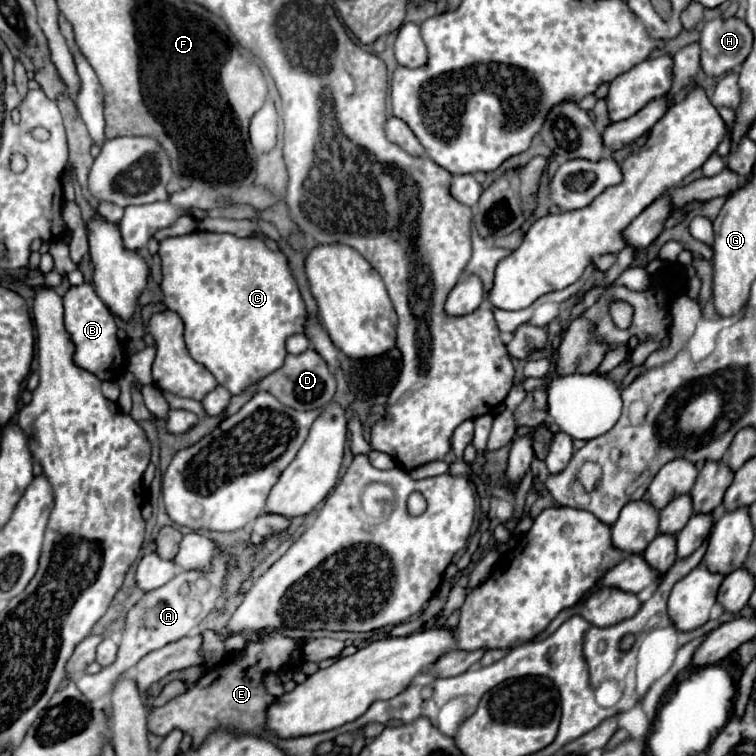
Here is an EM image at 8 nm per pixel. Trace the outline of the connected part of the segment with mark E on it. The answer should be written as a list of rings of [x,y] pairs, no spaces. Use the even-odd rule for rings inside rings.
[[[259,632],[247,638],[243,652],[233,654],[215,668],[207,670],[197,682],[187,684],[187,690],[171,698],[165,706],[149,708],[149,732],[155,736],[167,736],[175,728],[183,730],[193,736],[195,748],[199,748],[207,734],[217,726],[225,726],[241,734],[259,734],[267,722],[267,708],[275,702],[275,696],[267,692],[265,676],[279,674],[281,670],[291,666],[299,666],[303,662],[301,650],[301,640],[293,640],[281,632]]]

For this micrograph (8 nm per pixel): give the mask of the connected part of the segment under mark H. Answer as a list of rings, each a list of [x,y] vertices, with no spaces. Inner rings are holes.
[[[711,20],[701,32],[701,68],[705,74],[721,76],[739,66],[751,52],[753,36],[743,20]]]

